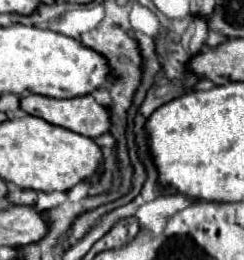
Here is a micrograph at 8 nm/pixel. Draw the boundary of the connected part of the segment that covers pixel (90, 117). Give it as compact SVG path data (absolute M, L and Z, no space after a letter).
M29 94L19 100L19 106L31 116L43 118L49 124L63 126L89 138L95 138L109 130L109 112L97 104L91 94L61 100Z

